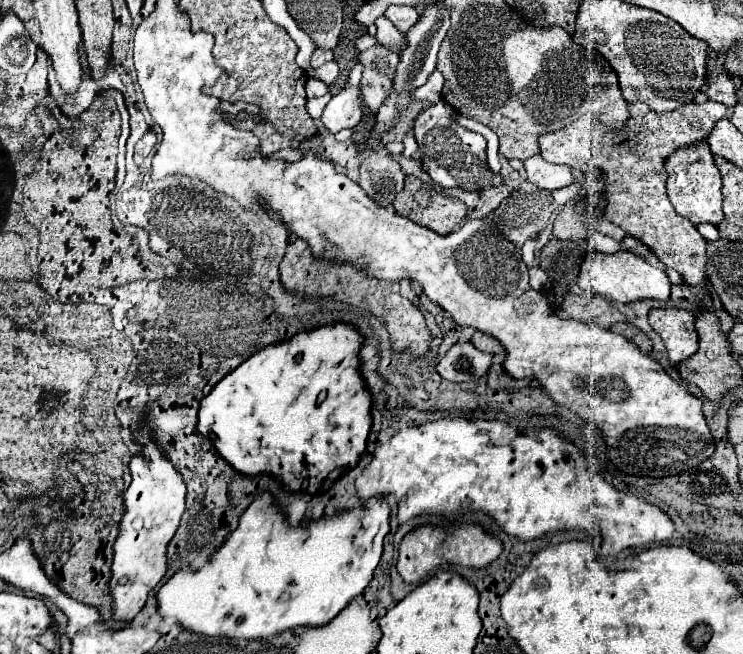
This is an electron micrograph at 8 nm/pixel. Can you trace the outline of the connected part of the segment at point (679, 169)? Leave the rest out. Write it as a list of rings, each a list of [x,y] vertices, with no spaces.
[[[693,142],[691,146],[681,146],[665,160],[667,172],[667,194],[677,214],[685,216],[693,224],[709,222],[719,224],[723,220],[723,196],[721,196],[721,176],[717,166],[713,164],[713,154],[707,142]]]

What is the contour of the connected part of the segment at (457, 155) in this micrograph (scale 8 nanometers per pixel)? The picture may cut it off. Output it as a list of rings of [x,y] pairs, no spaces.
[[[439,102],[439,104],[423,110],[417,116],[413,134],[419,144],[423,170],[431,176],[433,182],[437,182],[443,188],[455,188],[455,186],[459,186],[463,190],[489,188],[495,174],[487,166],[487,156],[485,156],[487,142],[481,134],[459,126],[455,122],[453,114],[455,114],[455,110],[449,104]]]

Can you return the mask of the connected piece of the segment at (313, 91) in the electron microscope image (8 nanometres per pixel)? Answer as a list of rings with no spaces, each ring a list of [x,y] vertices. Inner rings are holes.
[[[309,80],[307,82],[307,98],[319,98],[327,94],[327,84],[319,82],[319,80]]]

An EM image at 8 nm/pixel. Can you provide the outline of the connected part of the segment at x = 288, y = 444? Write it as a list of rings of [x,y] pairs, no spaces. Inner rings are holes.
[[[335,322],[329,326],[319,326],[307,332],[297,332],[293,338],[281,340],[281,342],[273,342],[271,346],[265,346],[263,350],[257,350],[251,358],[247,358],[247,362],[241,362],[235,370],[231,370],[229,374],[225,374],[213,388],[211,392],[201,400],[201,408],[199,408],[199,432],[209,436],[211,442],[215,438],[215,448],[221,454],[221,458],[225,458],[235,470],[249,474],[249,476],[257,476],[257,474],[265,474],[271,472],[275,474],[289,490],[293,492],[311,492],[311,488],[321,488],[323,484],[331,486],[333,480],[337,478],[339,472],[343,472],[343,468],[353,468],[357,466],[361,454],[365,452],[365,444],[367,444],[367,434],[371,430],[371,394],[365,386],[365,380],[361,376],[361,358],[359,352],[363,348],[365,336],[361,332],[357,332],[355,326],[345,324],[345,322]]]

